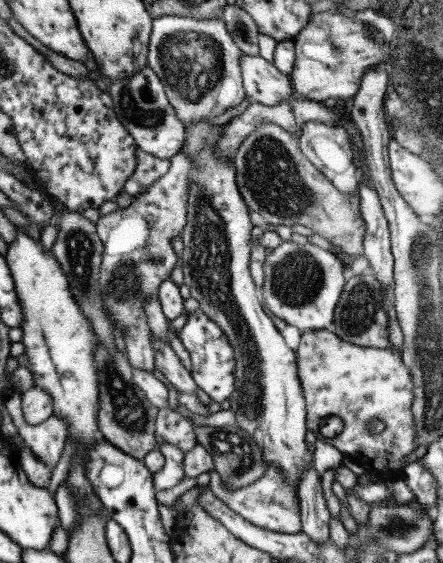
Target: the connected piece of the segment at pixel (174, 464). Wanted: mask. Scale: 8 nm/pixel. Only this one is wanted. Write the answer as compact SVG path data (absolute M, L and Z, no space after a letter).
M158 444L157 450L161 452L164 458L164 464L159 472L151 476L154 490L167 490L173 488L183 478L183 454L184 452L175 448L173 444Z

